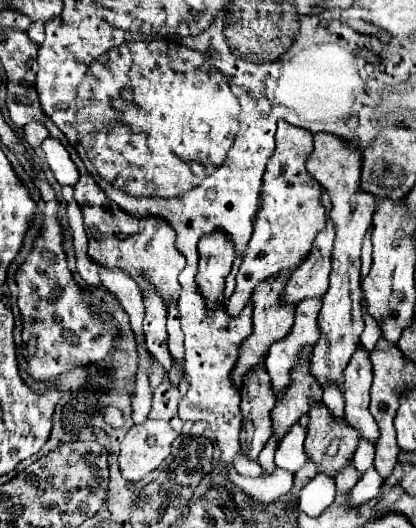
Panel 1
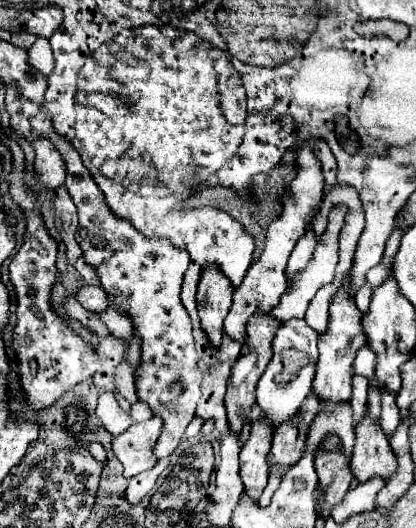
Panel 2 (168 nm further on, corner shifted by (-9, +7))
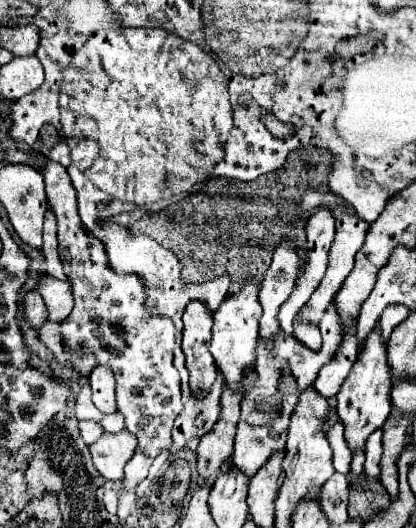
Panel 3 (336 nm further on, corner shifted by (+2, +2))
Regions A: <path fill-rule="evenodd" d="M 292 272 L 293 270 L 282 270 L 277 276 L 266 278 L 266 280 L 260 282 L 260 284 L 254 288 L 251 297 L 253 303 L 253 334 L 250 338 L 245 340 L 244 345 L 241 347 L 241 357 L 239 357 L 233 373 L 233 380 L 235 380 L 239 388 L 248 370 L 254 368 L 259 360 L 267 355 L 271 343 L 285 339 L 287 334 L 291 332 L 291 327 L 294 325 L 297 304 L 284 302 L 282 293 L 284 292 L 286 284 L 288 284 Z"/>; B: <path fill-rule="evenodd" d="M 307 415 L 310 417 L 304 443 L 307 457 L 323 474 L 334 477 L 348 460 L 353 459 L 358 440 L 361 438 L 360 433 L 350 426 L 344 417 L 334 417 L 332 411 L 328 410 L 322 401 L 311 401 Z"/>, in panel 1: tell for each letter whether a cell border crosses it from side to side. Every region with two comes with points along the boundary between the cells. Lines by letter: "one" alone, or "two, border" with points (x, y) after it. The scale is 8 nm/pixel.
A: one
B: one

